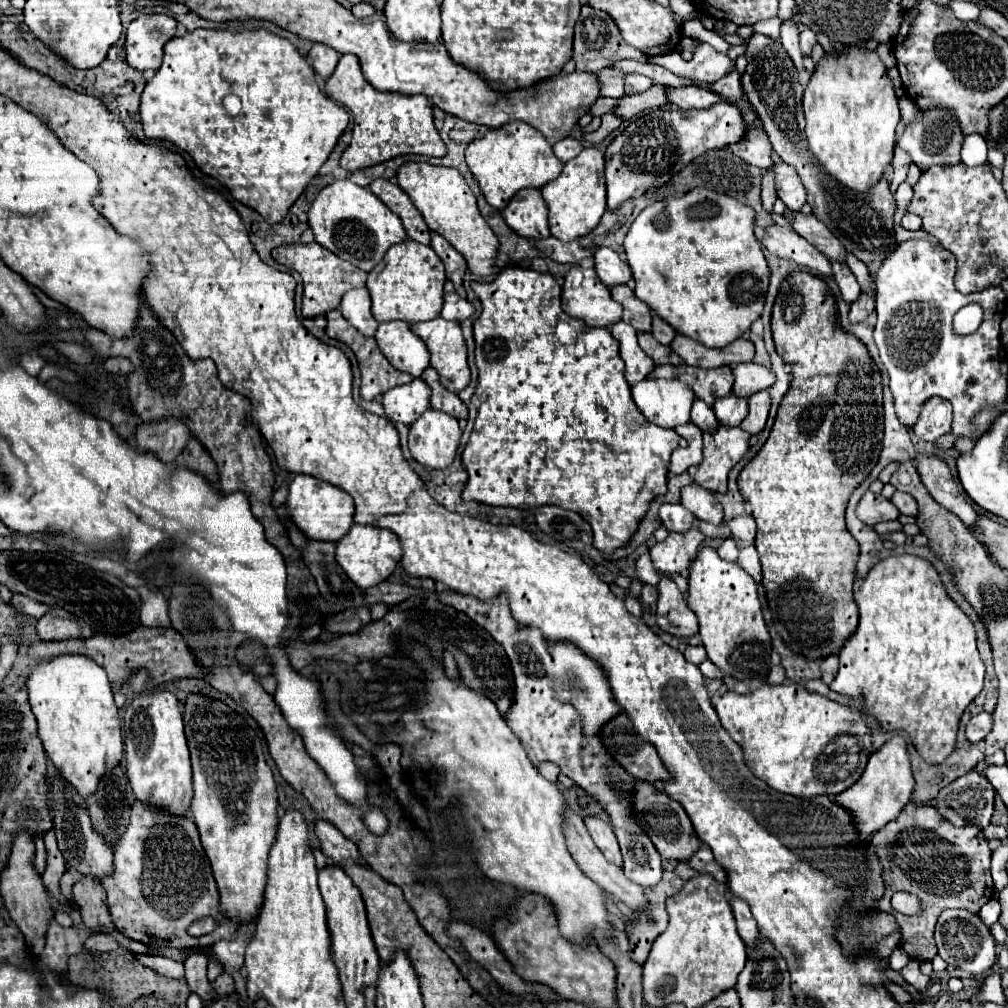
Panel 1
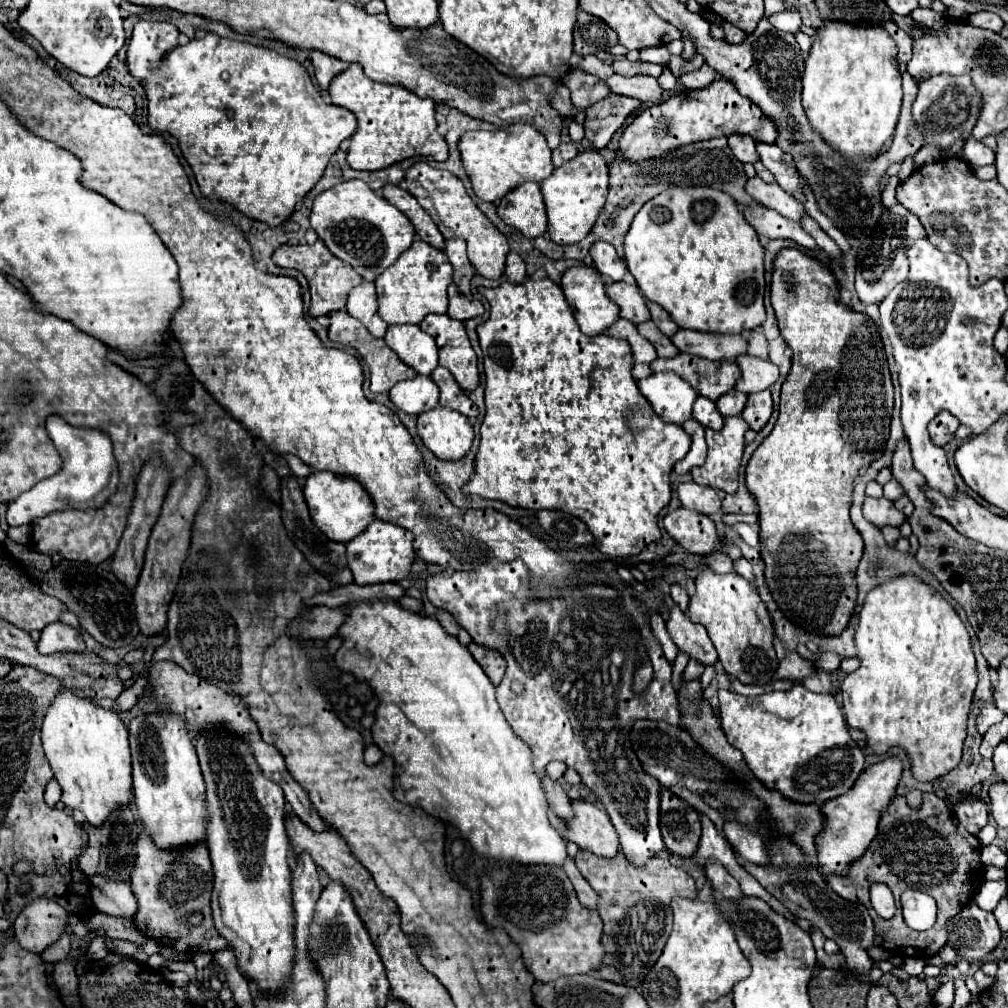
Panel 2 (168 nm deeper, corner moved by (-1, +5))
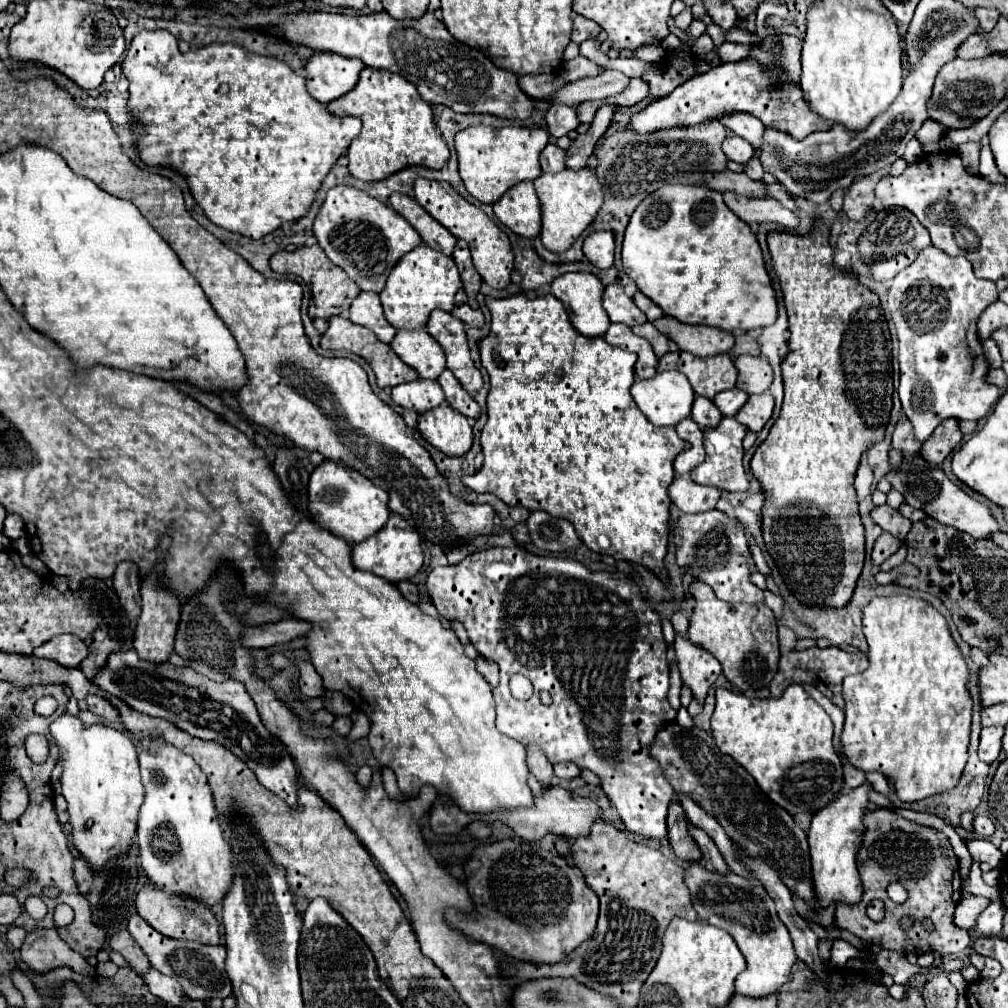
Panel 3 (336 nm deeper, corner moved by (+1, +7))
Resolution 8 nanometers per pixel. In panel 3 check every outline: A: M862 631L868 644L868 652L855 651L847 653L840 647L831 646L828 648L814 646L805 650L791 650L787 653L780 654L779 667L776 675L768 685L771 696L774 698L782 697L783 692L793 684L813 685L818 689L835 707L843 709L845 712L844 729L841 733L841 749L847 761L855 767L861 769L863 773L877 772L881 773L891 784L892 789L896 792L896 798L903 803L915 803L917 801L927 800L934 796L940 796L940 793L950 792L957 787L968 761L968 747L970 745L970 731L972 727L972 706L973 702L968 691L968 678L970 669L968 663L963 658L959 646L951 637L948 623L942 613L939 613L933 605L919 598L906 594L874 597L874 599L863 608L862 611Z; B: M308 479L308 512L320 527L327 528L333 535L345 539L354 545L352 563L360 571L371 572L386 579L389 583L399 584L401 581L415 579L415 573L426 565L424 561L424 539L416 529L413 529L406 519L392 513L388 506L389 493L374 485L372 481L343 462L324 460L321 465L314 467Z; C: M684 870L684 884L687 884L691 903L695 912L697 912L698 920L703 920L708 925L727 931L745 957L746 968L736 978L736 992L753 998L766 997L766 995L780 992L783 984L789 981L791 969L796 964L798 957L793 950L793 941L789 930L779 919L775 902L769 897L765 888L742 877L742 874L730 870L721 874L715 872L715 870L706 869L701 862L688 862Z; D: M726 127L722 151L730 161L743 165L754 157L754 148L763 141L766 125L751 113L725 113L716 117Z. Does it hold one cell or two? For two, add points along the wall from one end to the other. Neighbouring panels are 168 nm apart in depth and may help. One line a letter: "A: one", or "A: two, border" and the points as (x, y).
A: two, border (866, 652), (868, 659), (867, 668), (858, 673), (849, 674), (841, 683), (844, 709)
B: two, border (392, 513), (381, 528), (354, 545)
C: one
D: two, border (727, 131), (742, 137), (754, 147)

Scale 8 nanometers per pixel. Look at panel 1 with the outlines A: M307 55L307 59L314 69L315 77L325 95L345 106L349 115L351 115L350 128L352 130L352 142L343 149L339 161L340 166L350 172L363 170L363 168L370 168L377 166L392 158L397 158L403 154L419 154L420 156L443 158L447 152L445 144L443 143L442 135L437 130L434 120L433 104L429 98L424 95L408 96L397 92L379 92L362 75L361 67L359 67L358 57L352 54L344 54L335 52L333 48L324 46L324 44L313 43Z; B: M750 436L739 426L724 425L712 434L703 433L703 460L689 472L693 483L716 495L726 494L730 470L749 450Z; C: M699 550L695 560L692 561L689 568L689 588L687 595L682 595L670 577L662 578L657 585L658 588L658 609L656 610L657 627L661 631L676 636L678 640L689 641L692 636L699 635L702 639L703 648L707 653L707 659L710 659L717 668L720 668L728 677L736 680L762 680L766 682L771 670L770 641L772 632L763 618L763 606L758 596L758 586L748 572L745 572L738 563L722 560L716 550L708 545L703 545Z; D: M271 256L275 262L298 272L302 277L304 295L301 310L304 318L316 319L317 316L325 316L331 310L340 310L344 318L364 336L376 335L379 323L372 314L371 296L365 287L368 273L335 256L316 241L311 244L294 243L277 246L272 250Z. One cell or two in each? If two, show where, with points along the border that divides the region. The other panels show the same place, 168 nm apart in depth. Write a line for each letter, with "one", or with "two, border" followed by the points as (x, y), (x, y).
A: two, border (340, 54), (332, 73), (323, 84)
B: one
C: two, border (686, 596), (687, 607), (694, 614), (698, 622), (699, 634)
D: two, border (364, 287), (350, 289), (341, 298), (337, 309)

